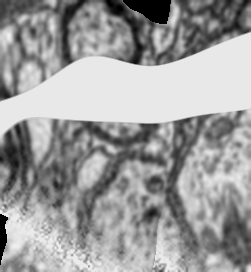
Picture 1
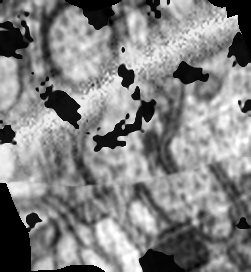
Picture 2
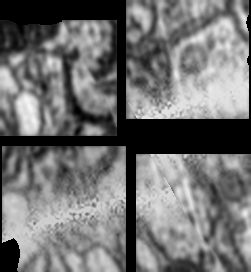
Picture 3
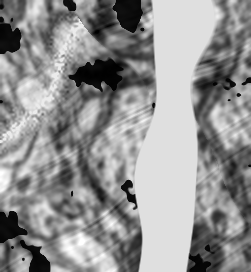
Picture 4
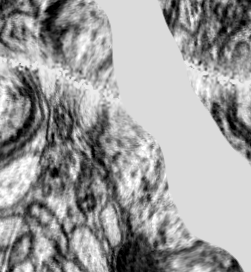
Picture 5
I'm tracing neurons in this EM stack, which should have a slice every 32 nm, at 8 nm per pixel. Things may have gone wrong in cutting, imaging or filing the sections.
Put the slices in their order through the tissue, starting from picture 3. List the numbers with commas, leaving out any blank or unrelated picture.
3, 2, 4, 1, 5

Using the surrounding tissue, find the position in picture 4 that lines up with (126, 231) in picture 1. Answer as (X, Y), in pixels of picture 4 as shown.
(125, 163)

